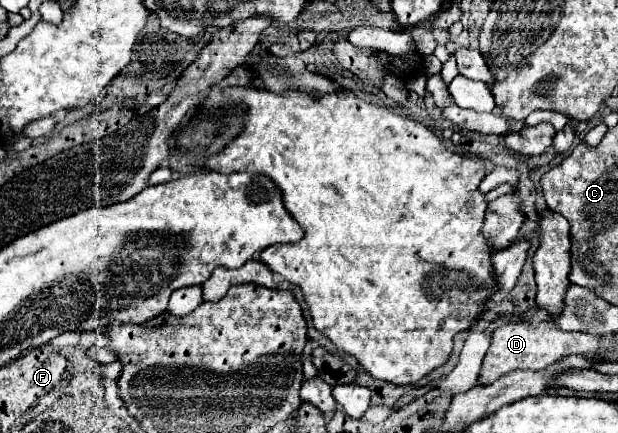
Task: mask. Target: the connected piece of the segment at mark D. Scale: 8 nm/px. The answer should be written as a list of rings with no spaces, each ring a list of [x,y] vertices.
[[[542,321],[538,325],[506,323],[506,325],[500,325],[498,329],[494,329],[494,333],[492,333],[492,345],[482,363],[480,383],[482,385],[492,383],[514,369],[542,371],[566,355],[592,353],[592,351],[598,351],[600,347],[602,347],[602,337],[582,333],[582,331],[562,331],[562,329],[554,327],[552,321]]]

